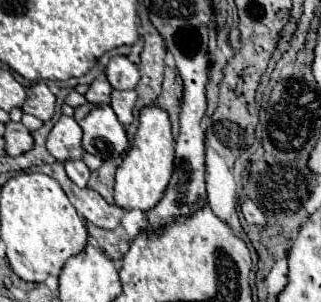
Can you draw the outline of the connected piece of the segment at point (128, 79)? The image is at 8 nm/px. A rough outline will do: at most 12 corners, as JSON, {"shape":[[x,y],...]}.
{"shape":[[112,57],[106,77],[112,89],[134,89],[138,67],[128,57]]}

